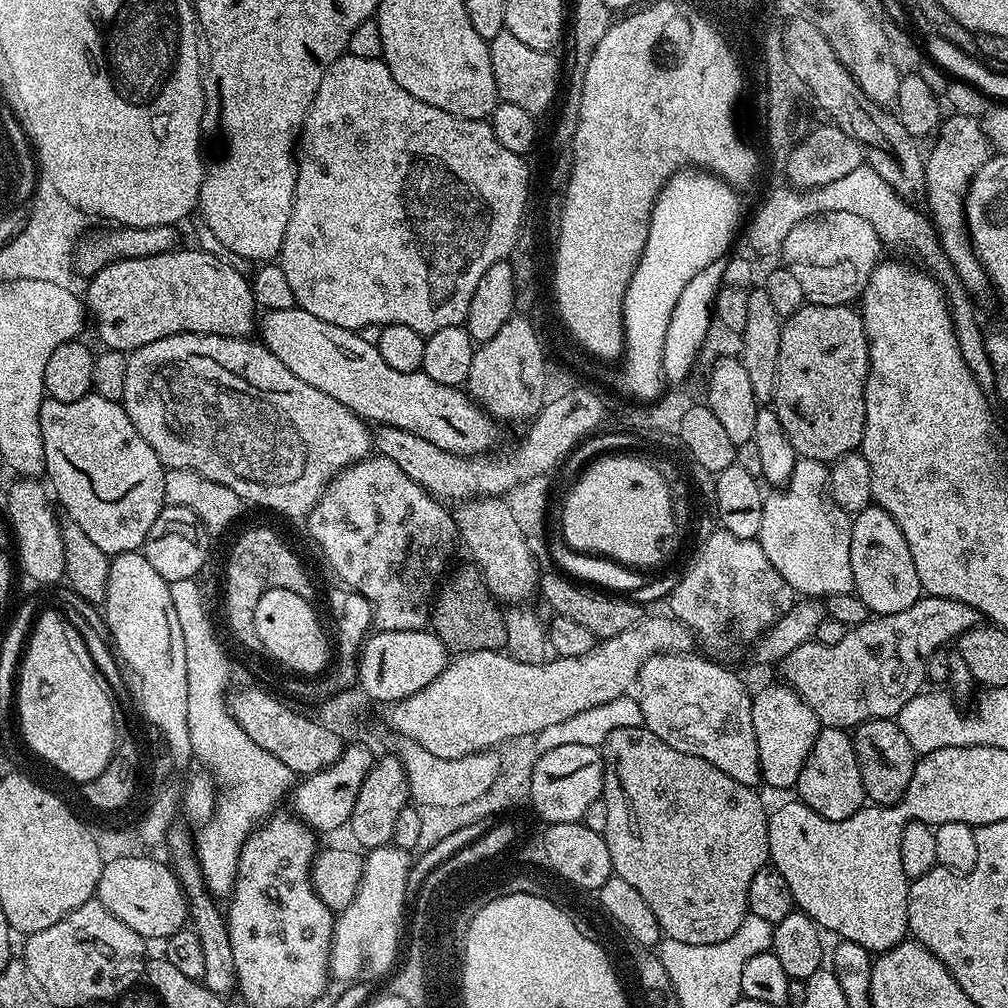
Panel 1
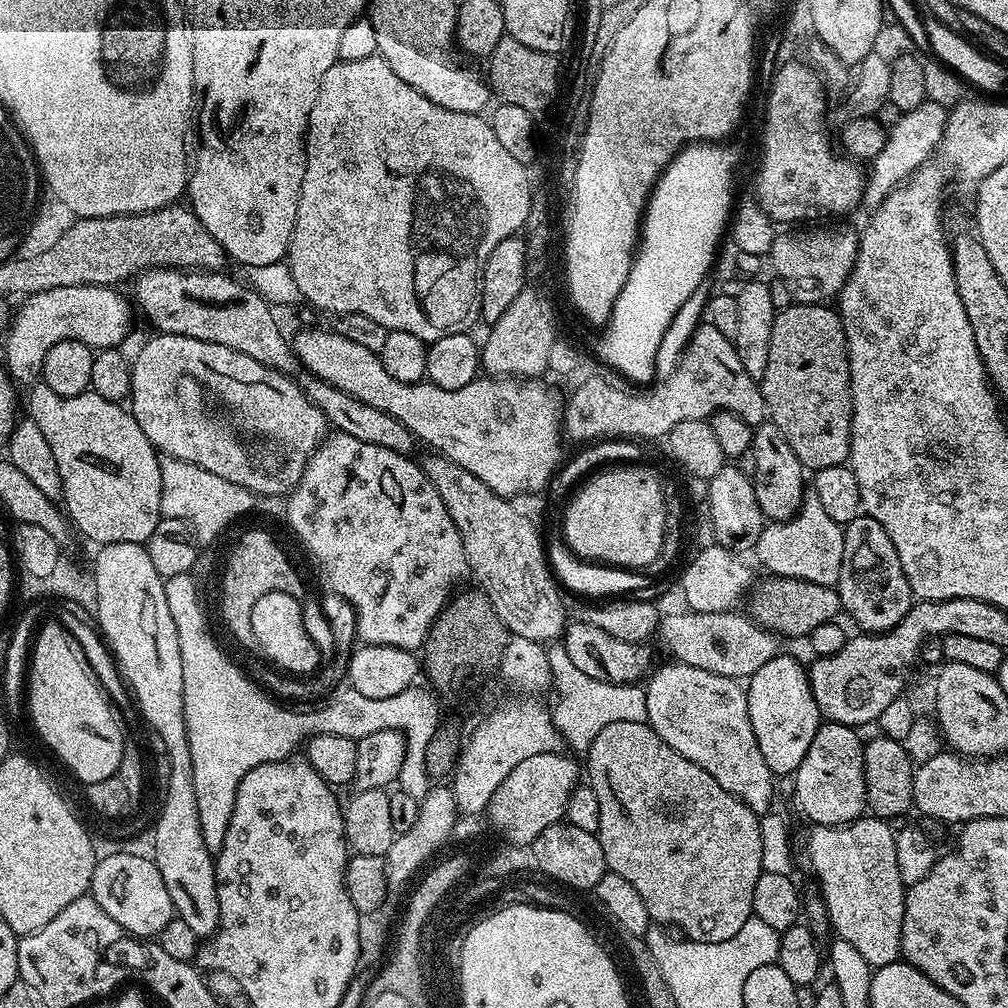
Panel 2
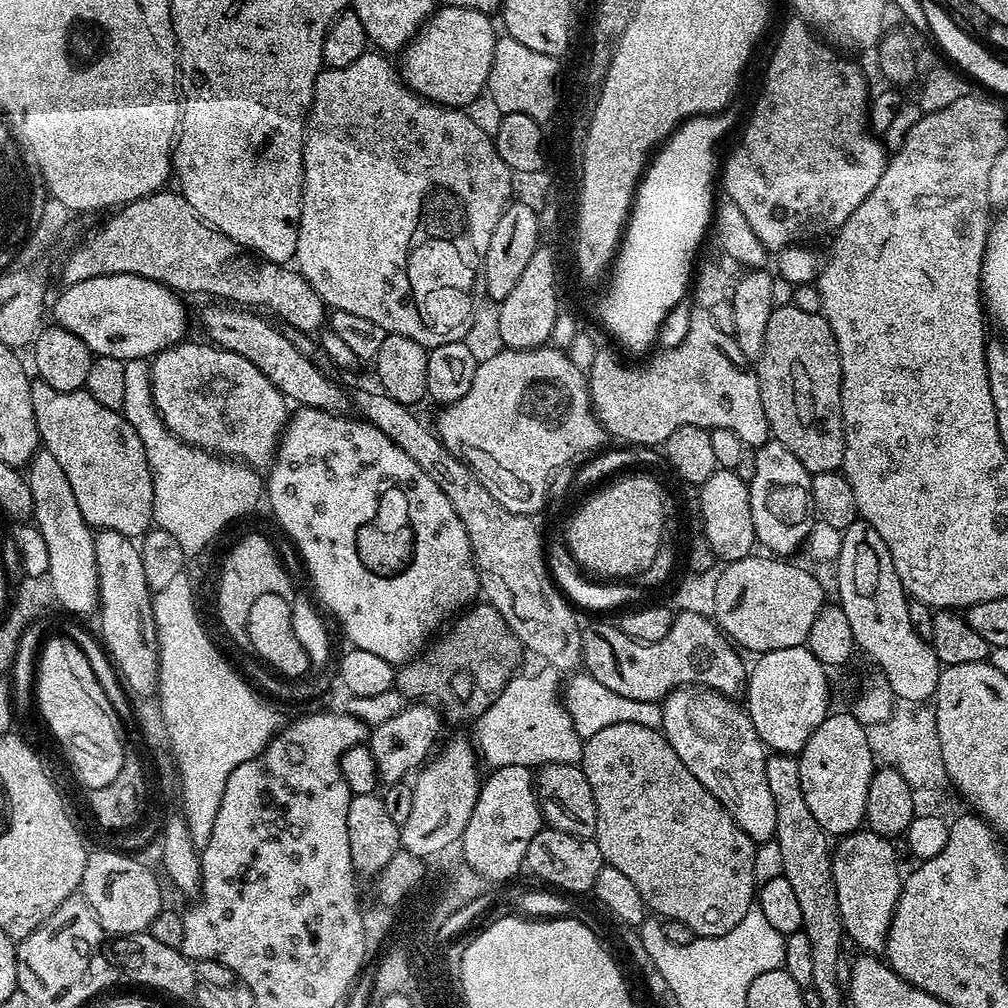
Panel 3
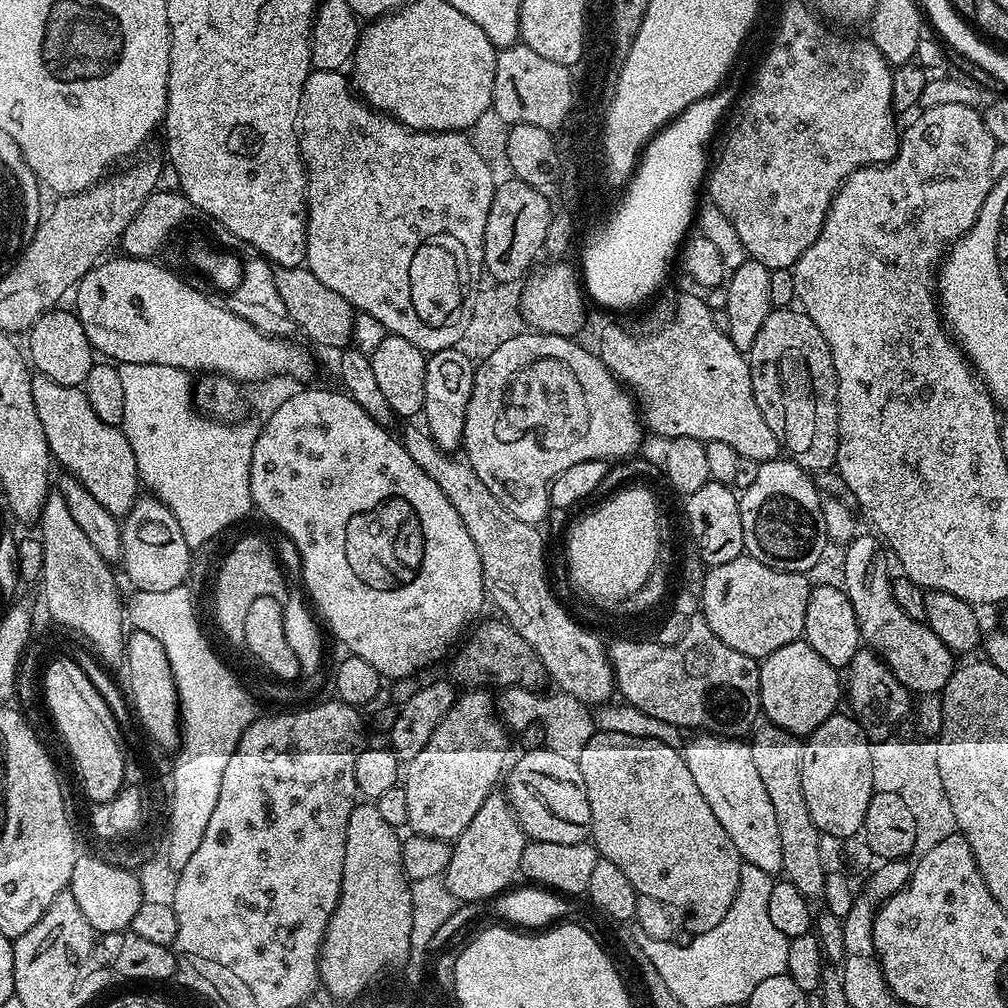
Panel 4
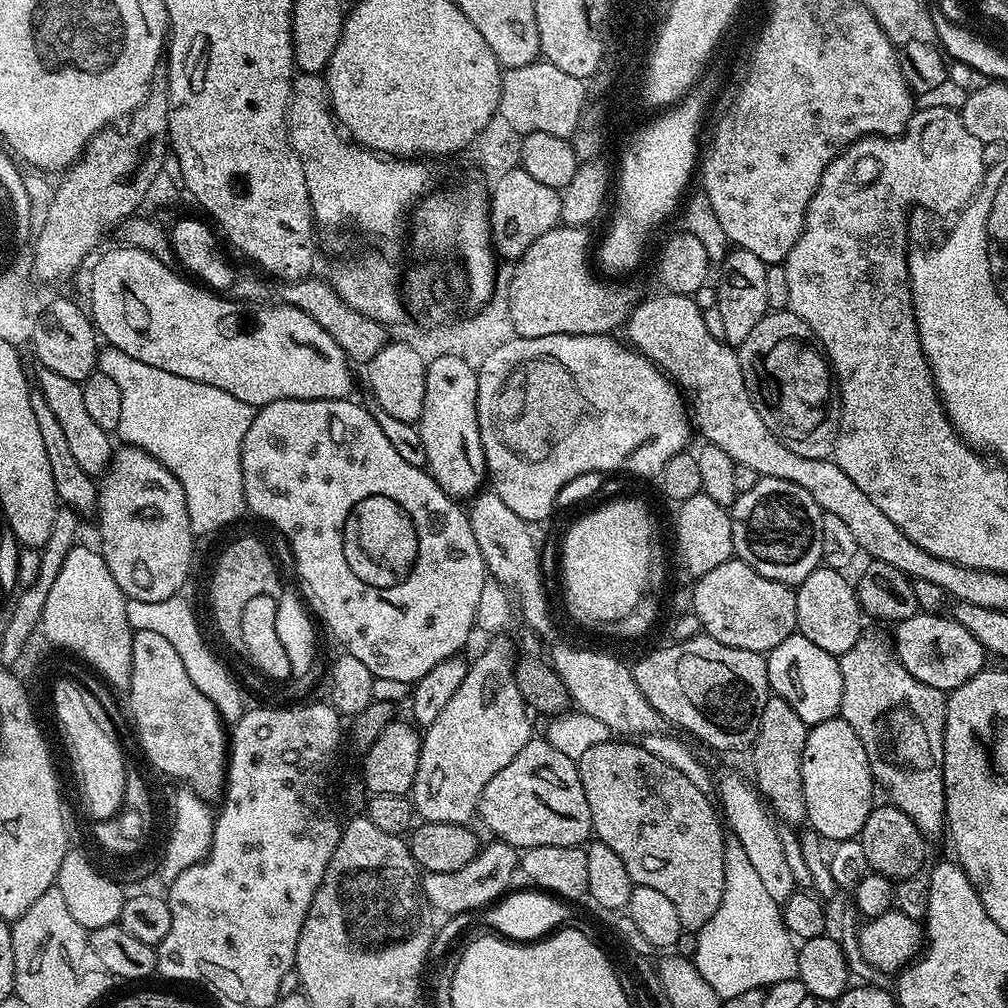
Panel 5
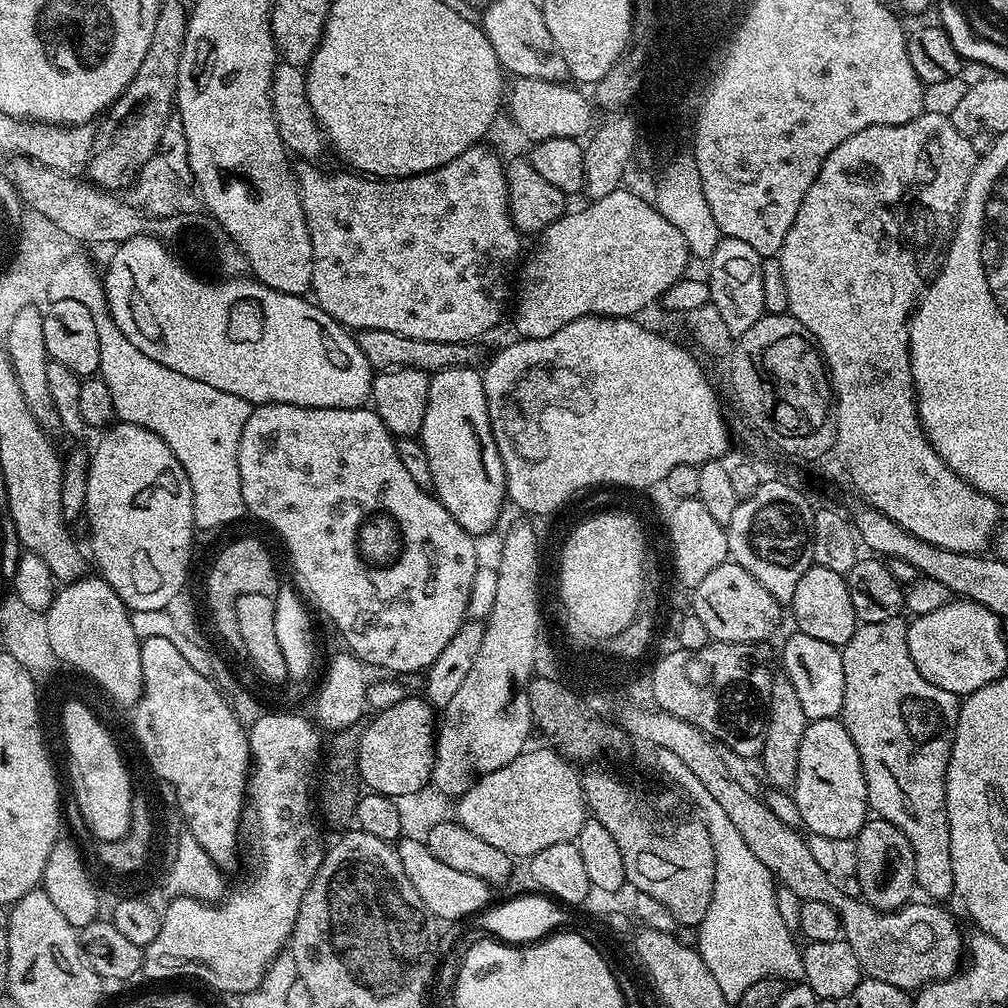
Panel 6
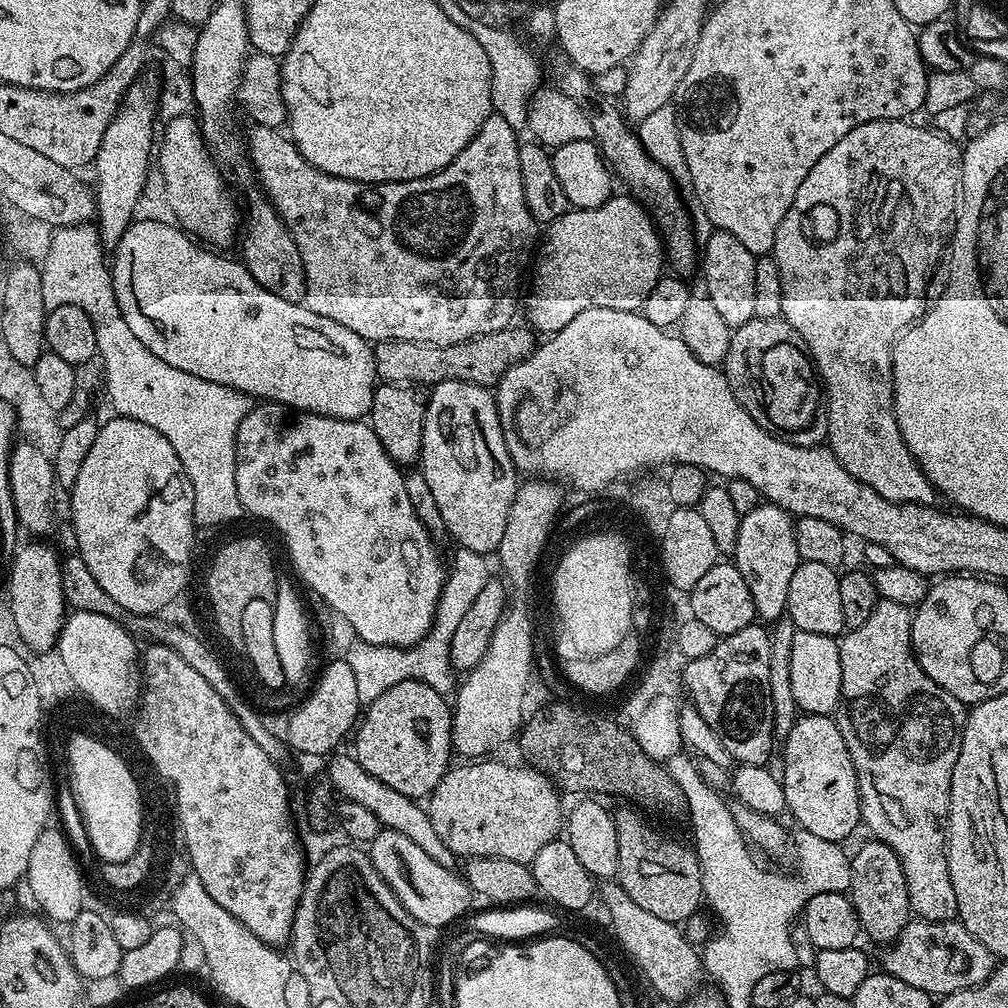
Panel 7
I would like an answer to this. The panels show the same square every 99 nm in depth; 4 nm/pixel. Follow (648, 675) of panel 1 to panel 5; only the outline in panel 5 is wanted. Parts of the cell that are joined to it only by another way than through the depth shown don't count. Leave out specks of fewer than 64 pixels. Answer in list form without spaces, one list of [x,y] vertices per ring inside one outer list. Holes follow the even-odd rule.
[[[726,773],[721,780],[718,780],[718,792],[719,788],[718,808],[722,813],[723,823],[742,846],[742,850],[746,850],[750,866],[757,871],[762,886],[769,892],[769,897],[776,904],[783,906],[789,900],[790,894],[797,891],[798,884],[796,884],[796,876],[788,860],[784,844],[776,830],[777,823],[755,787],[749,781],[747,784],[738,773]]]

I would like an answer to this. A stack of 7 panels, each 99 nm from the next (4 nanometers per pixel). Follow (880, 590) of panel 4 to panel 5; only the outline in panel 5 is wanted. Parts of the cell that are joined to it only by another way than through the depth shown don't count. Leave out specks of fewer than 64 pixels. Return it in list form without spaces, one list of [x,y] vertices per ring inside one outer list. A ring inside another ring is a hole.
[[[917,614],[899,621],[895,628],[894,647],[902,666],[906,666],[918,682],[926,682],[926,686],[934,686],[942,693],[947,694],[962,686],[962,682],[974,678],[974,674],[985,667],[986,653],[978,638],[974,638],[966,626],[947,615]]]

